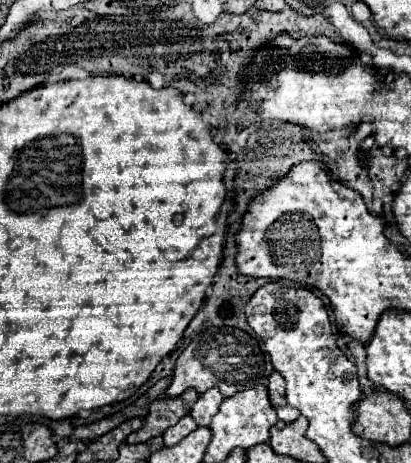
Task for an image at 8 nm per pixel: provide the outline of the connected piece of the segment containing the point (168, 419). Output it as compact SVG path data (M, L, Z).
M182 397L174 399L156 399L150 403L150 413L144 419L144 427L132 435L126 437L126 443L144 443L156 435L162 435L168 427L172 427L176 421L180 421L184 415L188 415L190 405L182 401Z

